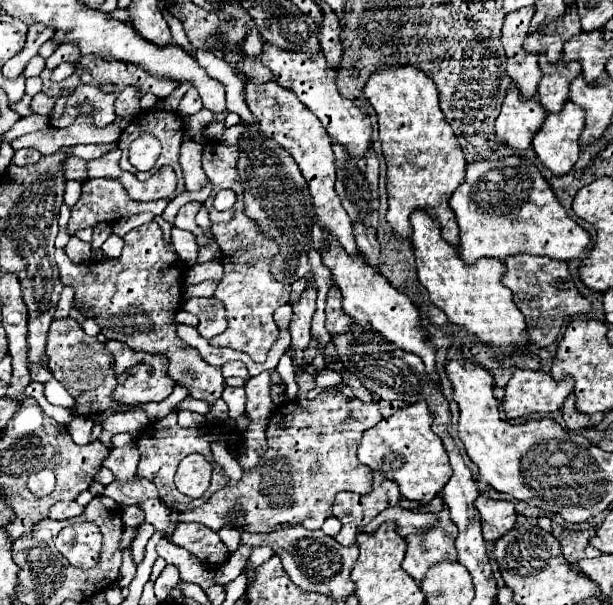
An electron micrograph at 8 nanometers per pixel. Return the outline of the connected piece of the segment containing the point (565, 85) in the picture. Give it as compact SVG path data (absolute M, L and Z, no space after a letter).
M539 55L539 65L543 71L543 79L537 89L537 99L545 107L547 113L557 113L563 107L563 101L569 99L569 83L581 73L581 63L563 61L549 63L547 57Z

